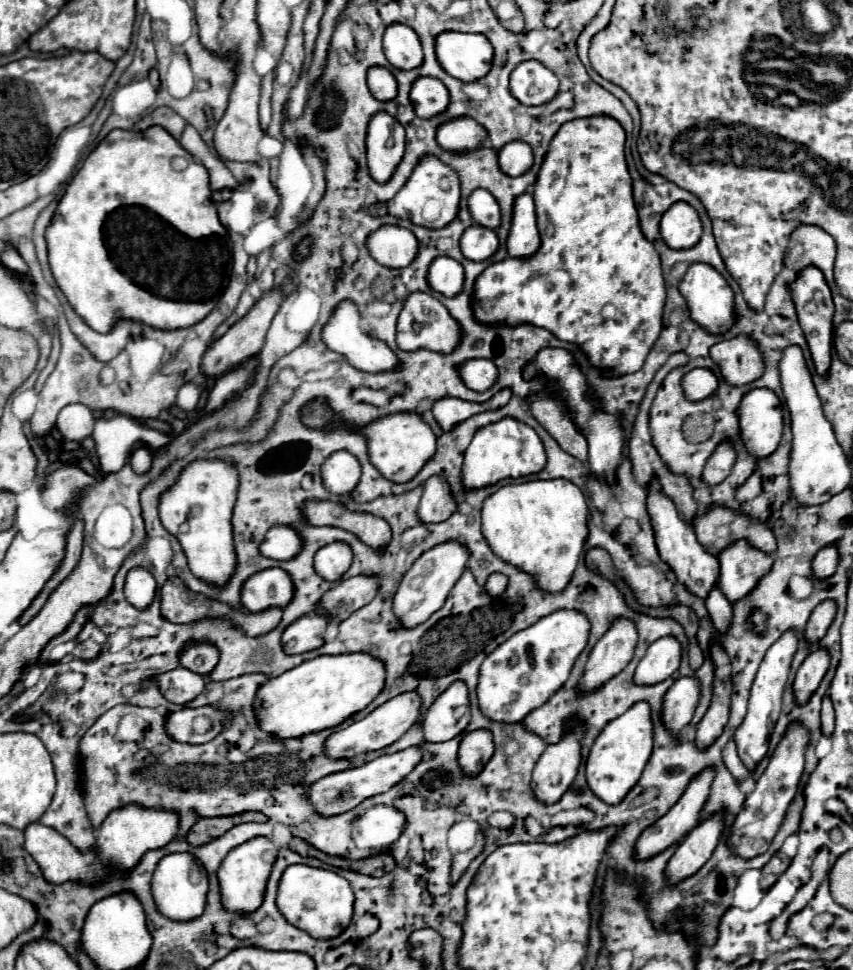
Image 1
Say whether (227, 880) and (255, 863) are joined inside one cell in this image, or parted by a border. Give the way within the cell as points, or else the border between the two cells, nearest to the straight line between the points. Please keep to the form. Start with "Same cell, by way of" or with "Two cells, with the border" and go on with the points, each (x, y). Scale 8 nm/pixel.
Same cell, by way of (239, 867)

